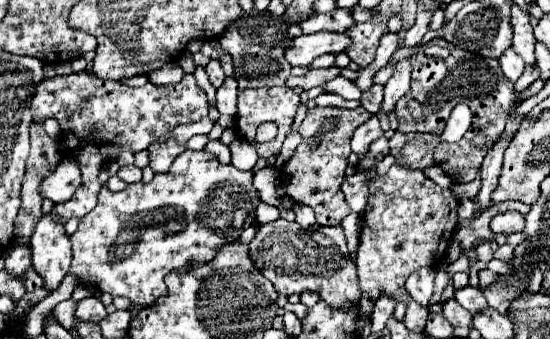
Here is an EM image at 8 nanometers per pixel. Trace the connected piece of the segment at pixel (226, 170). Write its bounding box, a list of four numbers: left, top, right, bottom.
[70,150,260,306]

